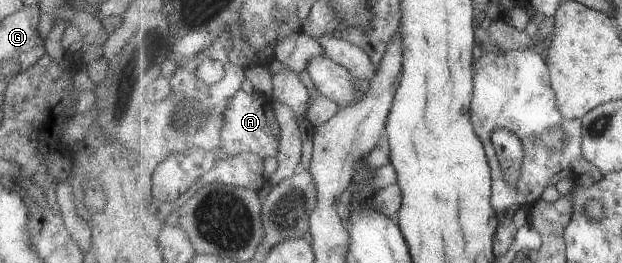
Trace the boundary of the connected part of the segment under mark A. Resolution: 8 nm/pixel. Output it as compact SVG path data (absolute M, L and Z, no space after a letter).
M240 90L228 108L224 111L223 127L221 130L222 146L226 147L226 154L256 153L265 160L279 155L282 131L280 120L275 113L276 101L261 91L249 93Z

